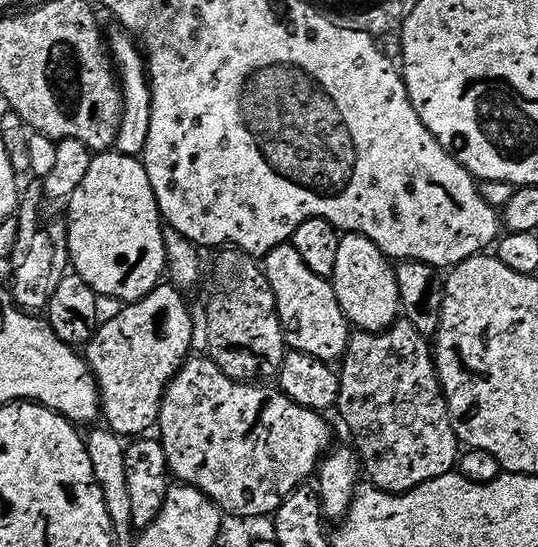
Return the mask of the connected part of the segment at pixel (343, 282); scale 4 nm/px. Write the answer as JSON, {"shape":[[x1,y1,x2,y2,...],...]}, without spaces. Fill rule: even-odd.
{"shape":[[346,234,339,239,332,283,346,319,355,329,385,332,398,323,402,312,398,273,395,265,368,238]]}

